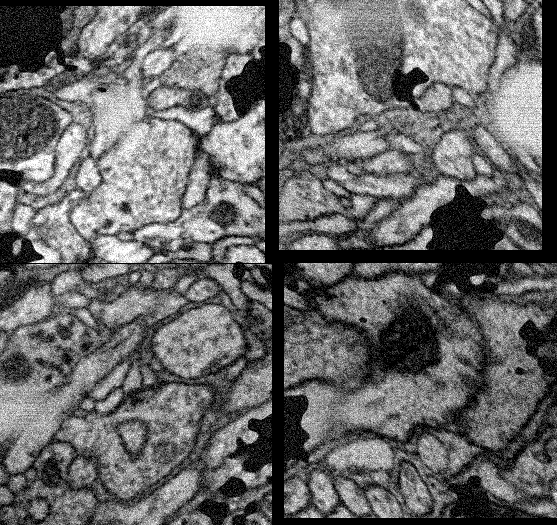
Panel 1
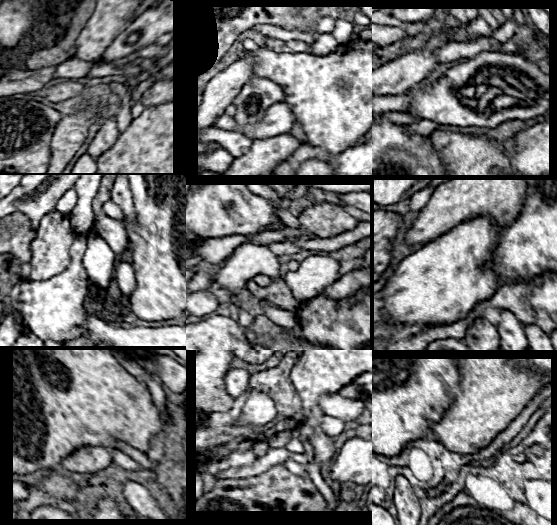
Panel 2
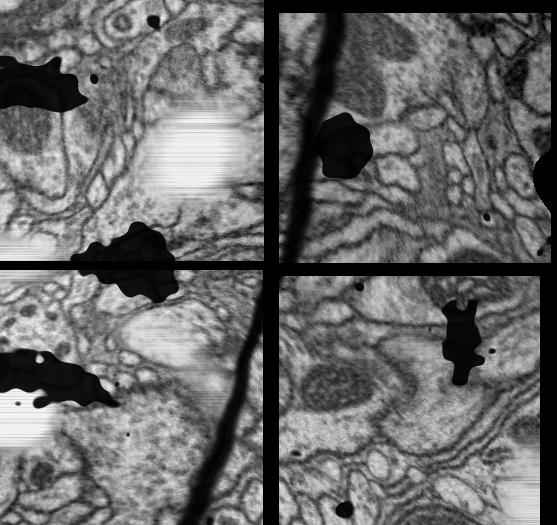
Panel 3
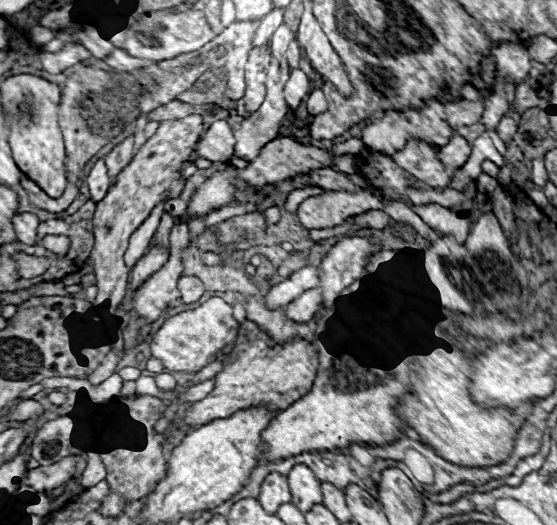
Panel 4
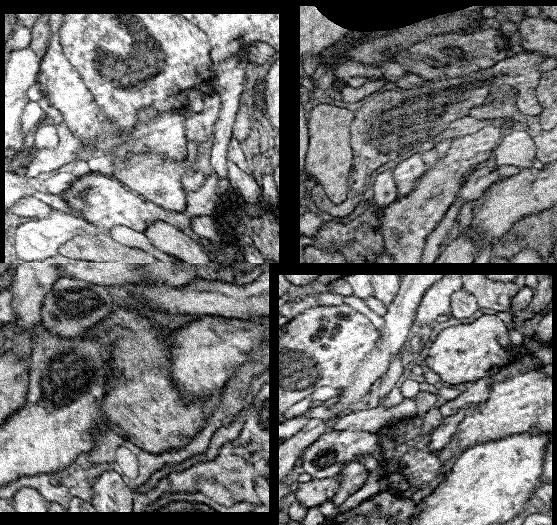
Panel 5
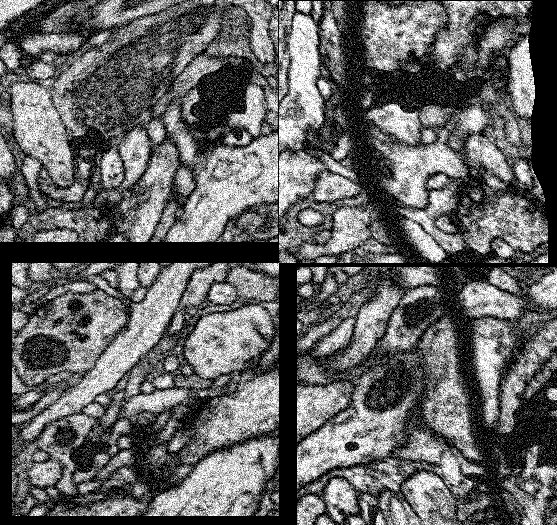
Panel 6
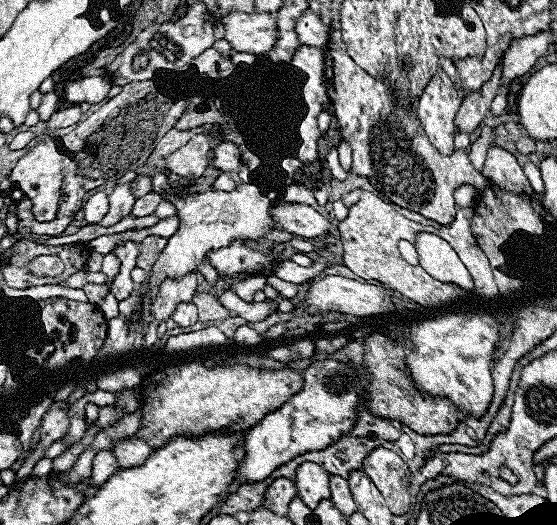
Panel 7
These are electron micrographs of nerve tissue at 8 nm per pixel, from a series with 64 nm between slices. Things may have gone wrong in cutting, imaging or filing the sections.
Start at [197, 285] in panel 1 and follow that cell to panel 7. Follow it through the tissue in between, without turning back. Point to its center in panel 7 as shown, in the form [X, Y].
[186, 314]

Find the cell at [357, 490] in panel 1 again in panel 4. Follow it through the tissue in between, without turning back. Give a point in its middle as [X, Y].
[334, 501]

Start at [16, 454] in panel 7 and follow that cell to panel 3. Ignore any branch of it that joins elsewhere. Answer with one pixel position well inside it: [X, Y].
[67, 491]

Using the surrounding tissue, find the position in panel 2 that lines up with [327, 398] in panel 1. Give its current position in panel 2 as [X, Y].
[501, 226]

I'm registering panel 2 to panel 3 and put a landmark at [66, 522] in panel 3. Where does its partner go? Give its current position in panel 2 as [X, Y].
[266, 156]

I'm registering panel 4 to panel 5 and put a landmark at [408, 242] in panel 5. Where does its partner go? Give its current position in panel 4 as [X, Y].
[115, 242]

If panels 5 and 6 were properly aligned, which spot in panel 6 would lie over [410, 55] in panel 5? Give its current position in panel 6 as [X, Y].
[115, 2]

